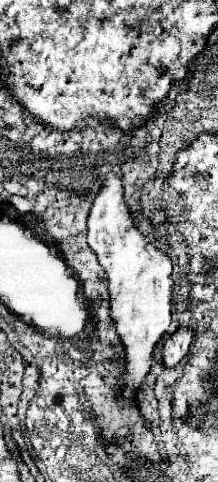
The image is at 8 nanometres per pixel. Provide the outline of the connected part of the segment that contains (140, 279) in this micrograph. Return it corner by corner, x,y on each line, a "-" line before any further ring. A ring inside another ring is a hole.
109,172
101,182
101,190
93,200
89,212
89,232
87,240
91,250
97,254
99,264
105,268
111,294
111,320
125,344
125,372
119,378
123,382
123,402
131,400
141,388
145,376
151,370
153,348
163,338
171,324
171,258
157,250
139,232
131,210
123,198
123,182
115,172

